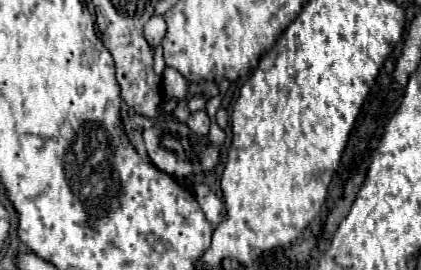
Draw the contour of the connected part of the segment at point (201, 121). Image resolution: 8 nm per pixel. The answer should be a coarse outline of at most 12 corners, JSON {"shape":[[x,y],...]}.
{"shape":[[197,111],[187,119],[195,135],[209,133],[209,117],[205,111]]}

